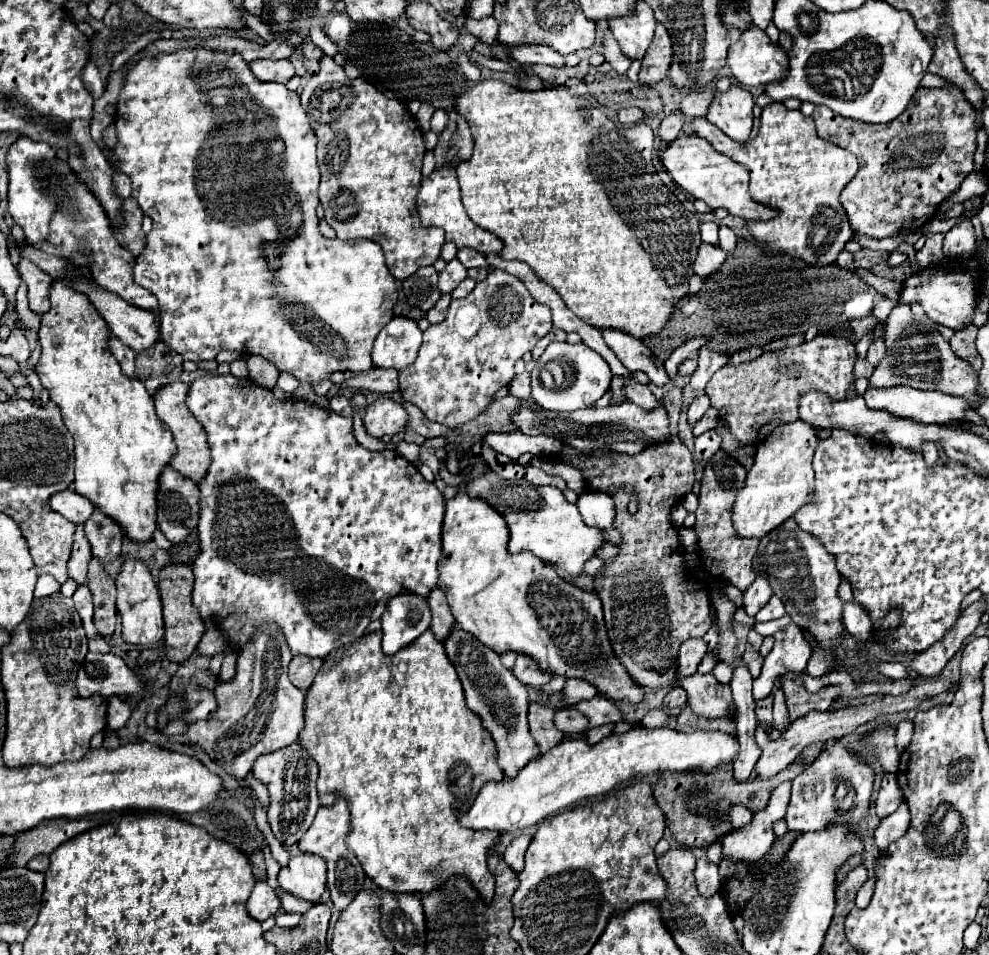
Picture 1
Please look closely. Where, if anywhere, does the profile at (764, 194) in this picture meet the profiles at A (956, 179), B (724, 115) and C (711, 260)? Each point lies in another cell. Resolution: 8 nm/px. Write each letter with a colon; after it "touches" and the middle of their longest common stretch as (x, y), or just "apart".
A: touches (853, 176)
B: touches (722, 132)
C: apart

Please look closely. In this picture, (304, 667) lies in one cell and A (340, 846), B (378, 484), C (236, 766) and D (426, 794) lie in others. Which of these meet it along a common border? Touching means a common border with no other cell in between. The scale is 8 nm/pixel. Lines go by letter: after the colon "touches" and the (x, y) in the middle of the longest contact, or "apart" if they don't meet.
A: apart
B: touches (308, 655)
C: touches (290, 679)
D: touches (315, 676)

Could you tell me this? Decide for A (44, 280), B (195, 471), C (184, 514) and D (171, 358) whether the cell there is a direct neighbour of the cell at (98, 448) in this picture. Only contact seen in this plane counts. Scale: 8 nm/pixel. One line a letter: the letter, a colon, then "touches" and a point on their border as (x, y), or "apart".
A: touches (49, 298)
B: touches (167, 427)
C: touches (157, 495)
D: touches (144, 386)

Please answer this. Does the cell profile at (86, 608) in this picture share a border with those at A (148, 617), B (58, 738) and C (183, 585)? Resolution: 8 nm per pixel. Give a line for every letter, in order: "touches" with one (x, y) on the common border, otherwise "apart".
A: apart
B: touches (80, 618)
C: apart

